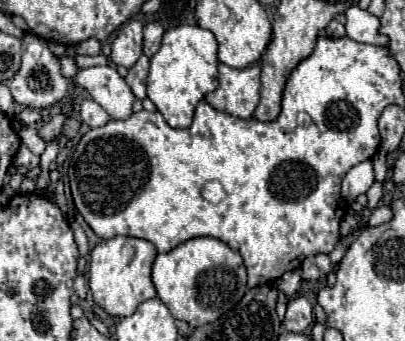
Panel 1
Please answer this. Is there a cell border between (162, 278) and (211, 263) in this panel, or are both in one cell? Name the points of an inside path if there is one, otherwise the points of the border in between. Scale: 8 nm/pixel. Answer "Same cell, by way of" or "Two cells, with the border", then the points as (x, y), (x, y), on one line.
Same cell, by way of (191, 272)

